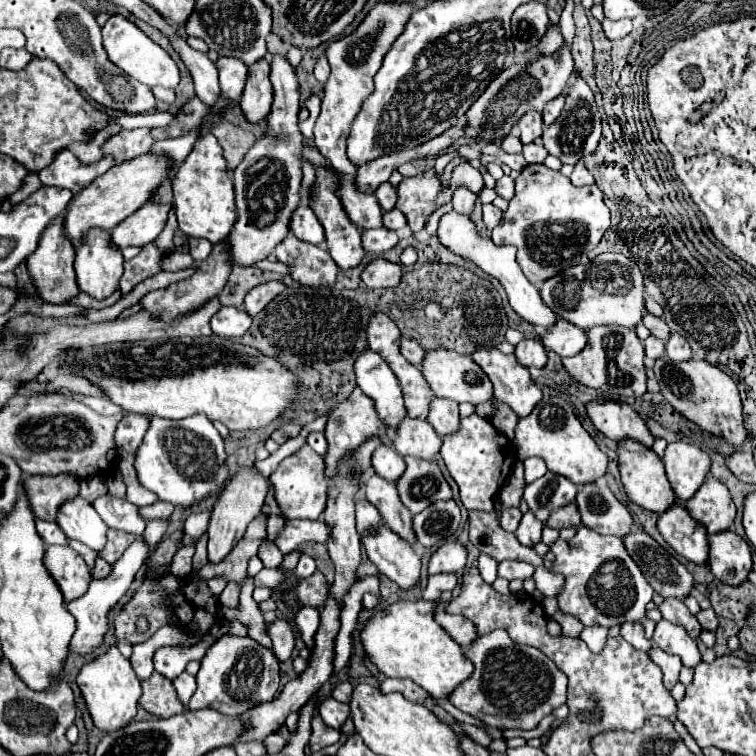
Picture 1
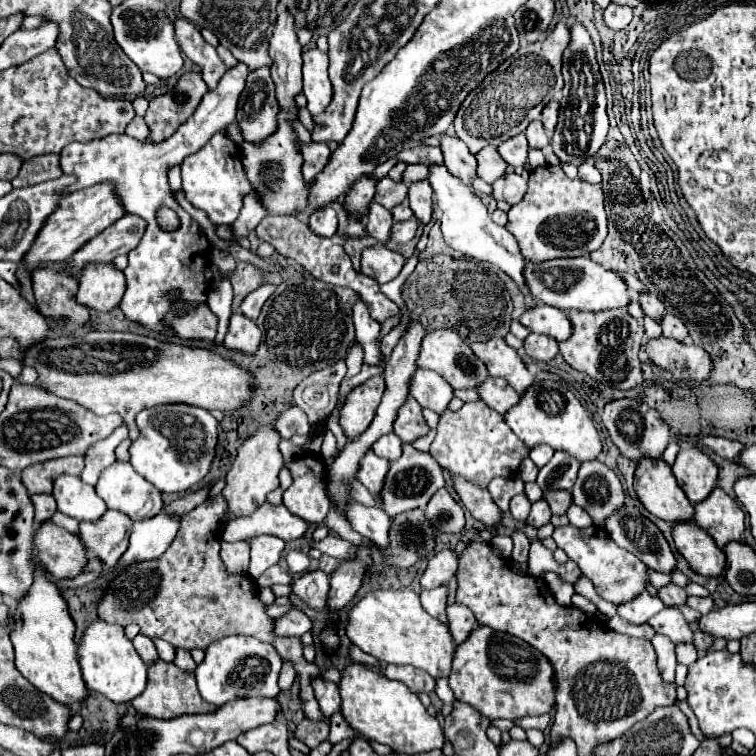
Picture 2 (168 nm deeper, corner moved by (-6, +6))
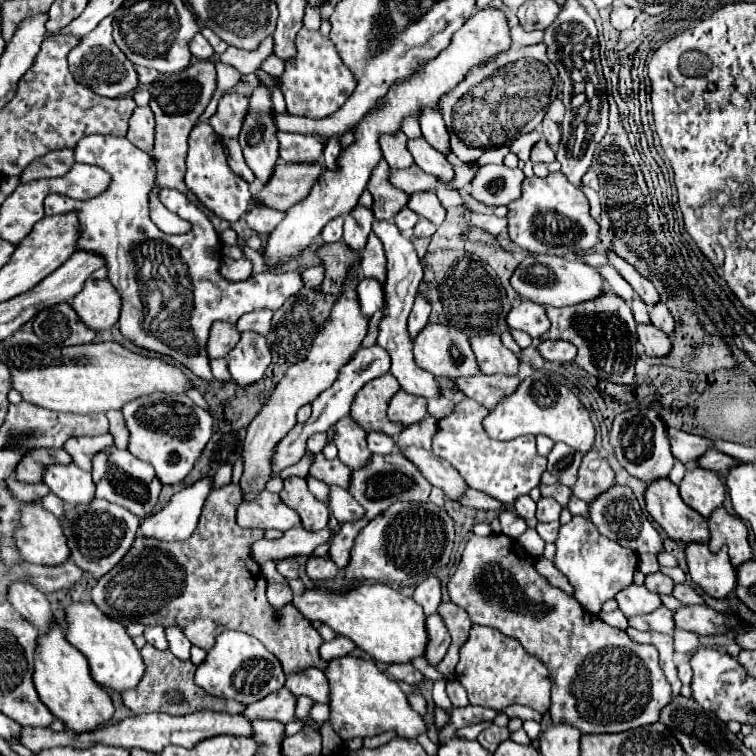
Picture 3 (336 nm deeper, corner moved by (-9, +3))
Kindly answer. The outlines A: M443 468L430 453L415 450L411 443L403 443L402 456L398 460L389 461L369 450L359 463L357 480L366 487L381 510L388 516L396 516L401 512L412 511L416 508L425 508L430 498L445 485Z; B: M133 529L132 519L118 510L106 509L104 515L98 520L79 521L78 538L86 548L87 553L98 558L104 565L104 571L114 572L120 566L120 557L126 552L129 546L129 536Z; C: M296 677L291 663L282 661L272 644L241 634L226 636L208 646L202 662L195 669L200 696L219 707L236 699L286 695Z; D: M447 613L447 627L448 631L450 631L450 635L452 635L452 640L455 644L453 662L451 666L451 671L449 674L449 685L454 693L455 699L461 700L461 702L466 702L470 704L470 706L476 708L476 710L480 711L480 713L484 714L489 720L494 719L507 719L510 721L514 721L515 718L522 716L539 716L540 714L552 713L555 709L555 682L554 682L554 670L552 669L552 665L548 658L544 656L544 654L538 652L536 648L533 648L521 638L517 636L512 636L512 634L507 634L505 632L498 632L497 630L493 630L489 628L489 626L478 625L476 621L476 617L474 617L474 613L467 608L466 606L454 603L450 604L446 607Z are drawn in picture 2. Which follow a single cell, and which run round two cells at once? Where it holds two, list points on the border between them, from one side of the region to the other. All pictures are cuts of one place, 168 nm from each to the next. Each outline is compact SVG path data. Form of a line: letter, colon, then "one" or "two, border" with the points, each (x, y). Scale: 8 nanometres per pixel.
A: two, border (389, 461), (387, 472), (383, 478), (382, 489), (378, 494), (378, 501)
B: one
C: two, border (283, 661), (277, 679), (277, 686), (282, 694)
D: two, border (477, 624), (459, 644), (455, 645)

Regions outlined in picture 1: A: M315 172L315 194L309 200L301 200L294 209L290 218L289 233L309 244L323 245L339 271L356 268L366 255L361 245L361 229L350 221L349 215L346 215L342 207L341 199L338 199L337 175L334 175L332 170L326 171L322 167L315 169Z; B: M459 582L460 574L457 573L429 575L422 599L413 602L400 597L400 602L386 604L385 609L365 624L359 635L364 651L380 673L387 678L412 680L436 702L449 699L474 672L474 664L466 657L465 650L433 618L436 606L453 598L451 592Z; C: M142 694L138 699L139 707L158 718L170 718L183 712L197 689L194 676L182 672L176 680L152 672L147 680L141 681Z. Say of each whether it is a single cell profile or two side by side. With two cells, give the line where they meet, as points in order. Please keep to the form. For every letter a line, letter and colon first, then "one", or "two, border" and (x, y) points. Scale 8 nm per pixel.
A: two, border (308, 200), (309, 207), (321, 223), (324, 231), (324, 245)
B: two, border (450, 593), (445, 590), (435, 600), (422, 599)
C: two, border (173, 681), (172, 684), (176, 697), (184, 707)

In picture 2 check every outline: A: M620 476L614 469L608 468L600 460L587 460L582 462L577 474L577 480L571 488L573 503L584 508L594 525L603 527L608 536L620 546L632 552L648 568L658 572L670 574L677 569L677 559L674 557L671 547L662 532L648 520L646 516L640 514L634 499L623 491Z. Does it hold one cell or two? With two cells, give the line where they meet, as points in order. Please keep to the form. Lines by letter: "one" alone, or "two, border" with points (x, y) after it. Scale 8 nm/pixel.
A: two, border (627, 495), (622, 505), (602, 522), (603, 526)

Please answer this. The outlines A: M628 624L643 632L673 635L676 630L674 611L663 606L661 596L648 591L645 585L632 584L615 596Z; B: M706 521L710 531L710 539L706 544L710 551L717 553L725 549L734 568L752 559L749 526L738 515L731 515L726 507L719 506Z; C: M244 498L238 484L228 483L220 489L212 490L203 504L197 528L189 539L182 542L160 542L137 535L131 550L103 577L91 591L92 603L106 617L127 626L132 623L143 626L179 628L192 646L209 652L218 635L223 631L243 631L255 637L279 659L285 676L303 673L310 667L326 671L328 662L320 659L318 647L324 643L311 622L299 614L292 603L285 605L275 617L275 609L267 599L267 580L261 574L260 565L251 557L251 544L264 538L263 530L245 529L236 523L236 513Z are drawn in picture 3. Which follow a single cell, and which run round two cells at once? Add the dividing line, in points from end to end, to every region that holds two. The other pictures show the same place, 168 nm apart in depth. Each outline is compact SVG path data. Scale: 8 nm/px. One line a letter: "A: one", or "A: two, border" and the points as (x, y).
A: two, border (662, 606), (659, 606), (650, 613), (637, 614), (628, 618)
B: one
C: one

